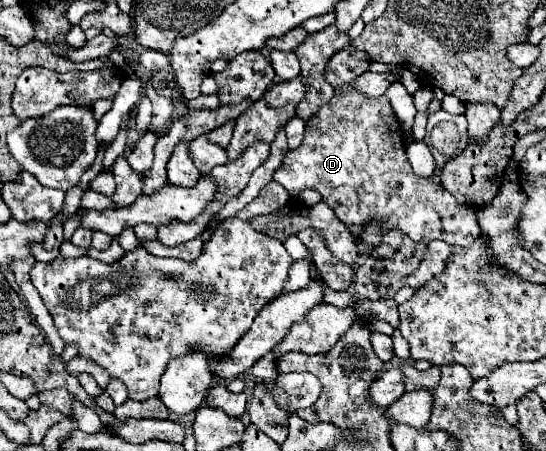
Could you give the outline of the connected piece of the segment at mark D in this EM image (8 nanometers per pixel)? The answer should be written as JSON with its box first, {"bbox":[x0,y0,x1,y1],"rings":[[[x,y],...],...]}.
{"bbox":[274,44,480,246],"rings":[[[352,44],[338,50],[330,58],[330,62],[326,64],[326,80],[334,86],[336,96],[306,122],[306,134],[302,144],[294,150],[288,150],[288,154],[282,160],[282,166],[274,172],[274,182],[286,188],[288,194],[298,194],[304,188],[318,190],[324,196],[324,202],[336,212],[336,216],[348,228],[354,228],[356,234],[360,234],[360,228],[368,226],[370,220],[380,220],[384,226],[398,228],[416,242],[428,244],[430,240],[438,238],[452,246],[472,244],[474,238],[478,238],[480,234],[476,210],[472,206],[458,204],[454,196],[448,194],[432,178],[418,178],[412,172],[412,166],[404,154],[400,124],[390,102],[386,98],[366,98],[352,88],[344,88],[344,84],[350,84],[356,76],[366,72],[368,64],[370,58],[364,52],[356,50]]]}

